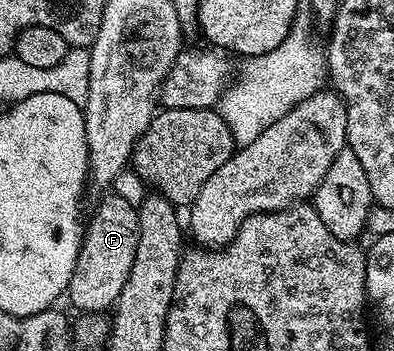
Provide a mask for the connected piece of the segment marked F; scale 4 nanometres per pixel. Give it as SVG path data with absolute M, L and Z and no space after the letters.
M106 193L98 203L94 216L89 216L84 227L82 248L76 261L76 269L72 269L72 277L66 286L66 295L78 313L106 313L113 308L120 297L120 289L124 289L124 281L128 281L128 272L132 270L132 261L136 257L138 244L138 208L128 205L124 197Z

